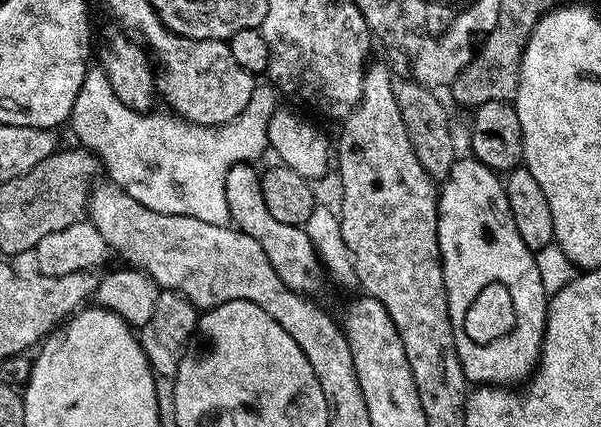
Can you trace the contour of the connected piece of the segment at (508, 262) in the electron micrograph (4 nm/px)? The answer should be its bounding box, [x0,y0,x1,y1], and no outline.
[438,158,548,386]

